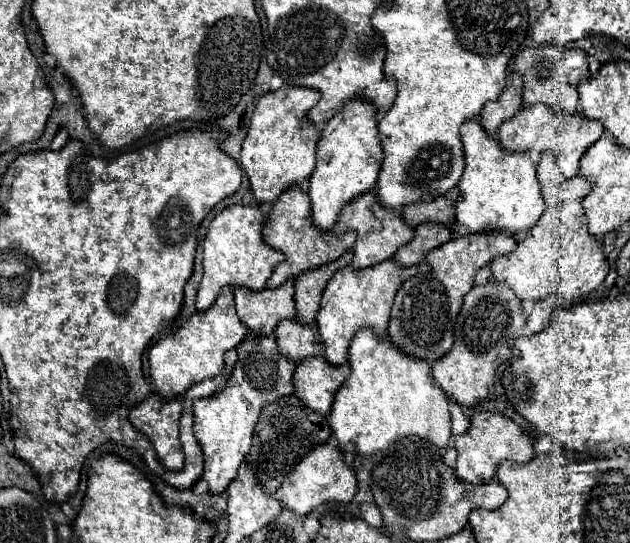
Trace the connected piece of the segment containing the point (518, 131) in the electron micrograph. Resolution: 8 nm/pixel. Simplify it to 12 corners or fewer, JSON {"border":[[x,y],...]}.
{"border":[[546,104],[498,130],[506,152],[550,150],[566,178],[602,136],[600,122]]}

